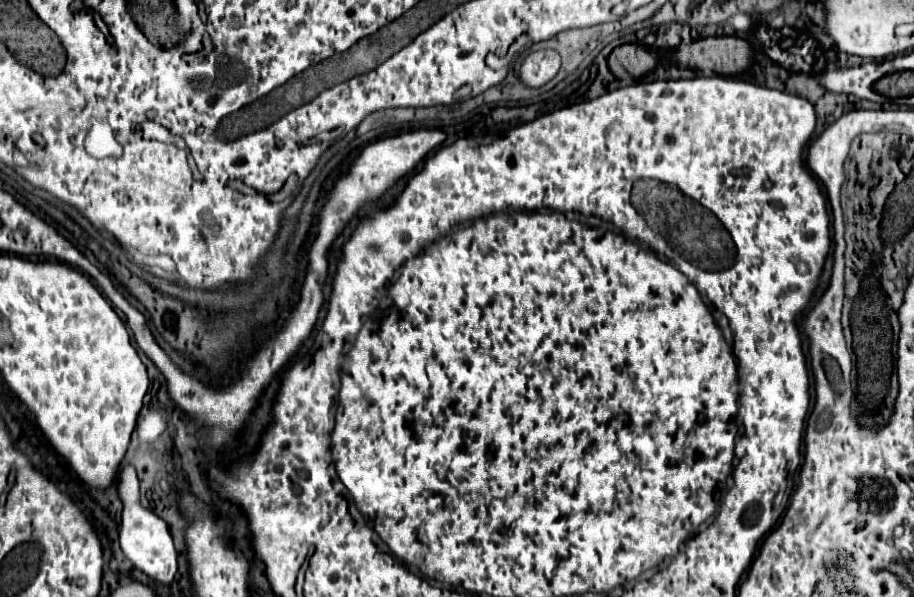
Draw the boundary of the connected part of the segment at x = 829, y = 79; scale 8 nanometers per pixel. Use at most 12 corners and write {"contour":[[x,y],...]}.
{"contour":[[880,62],[826,70],[818,76],[830,92],[882,104],[872,90]]}

